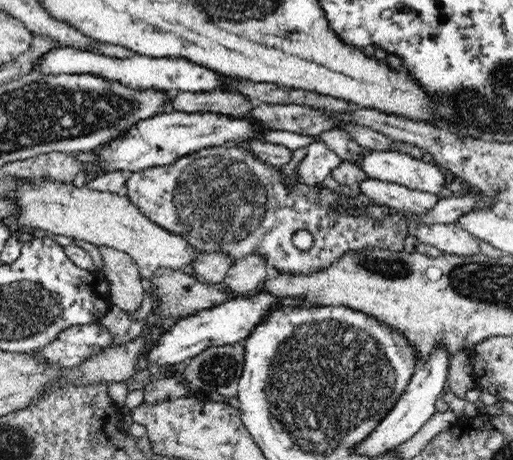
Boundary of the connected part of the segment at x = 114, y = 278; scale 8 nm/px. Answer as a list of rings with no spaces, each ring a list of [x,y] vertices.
[[[98,246],[104,260],[100,270],[109,283],[109,300],[126,314],[135,312],[144,296],[144,280],[133,257],[109,246]]]

